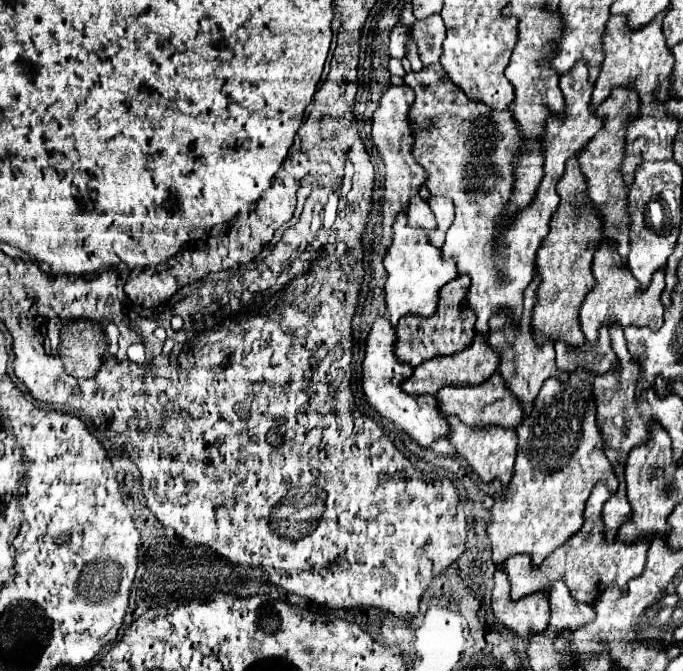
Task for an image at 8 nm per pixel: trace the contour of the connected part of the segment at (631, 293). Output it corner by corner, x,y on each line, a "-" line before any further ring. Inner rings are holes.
604,239
602,245
594,253
592,271
594,271
594,277
596,277
596,287
594,287
594,291
588,293
586,301
580,307
580,323
582,323
582,331
586,335
586,341
596,343
598,329
602,325
610,327
612,323
620,323
622,327
630,327
630,325
650,327
650,329
660,327
662,313
664,313
664,305
660,301
660,295
666,287
664,269
658,269
652,275
650,285
640,291
640,283
634,279
634,275
622,263
622,257
616,253
612,239

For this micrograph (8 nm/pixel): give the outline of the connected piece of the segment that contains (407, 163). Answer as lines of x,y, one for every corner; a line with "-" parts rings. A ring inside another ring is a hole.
408,85
400,87
390,87
374,111
374,121
372,121
372,141
386,165
386,193
384,193
384,205
382,205
382,245
388,247
392,239
392,225
394,219
400,211
404,211
410,205
410,199
420,191
420,187
426,185
428,173
426,169
412,157
412,145
414,137
412,131
404,125
408,121
408,113
412,107
412,101
416,99
416,93

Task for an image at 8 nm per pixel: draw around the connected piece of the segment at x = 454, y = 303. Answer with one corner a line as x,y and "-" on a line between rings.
458,275
450,283
444,285
438,301
438,309
432,317
416,317
416,315
406,315
400,319
396,333
398,333
398,343
396,343
396,357
412,367
422,365
424,361
440,355
452,355
462,349
466,349
476,331
474,331
474,321
476,315
470,311
466,293
470,287
470,277
468,275

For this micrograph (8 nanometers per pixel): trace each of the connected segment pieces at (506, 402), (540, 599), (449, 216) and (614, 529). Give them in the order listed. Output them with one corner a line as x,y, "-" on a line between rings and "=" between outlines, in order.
496,371
490,379
480,385
450,385
436,393
440,409
444,415
458,415
470,427
484,427
484,425
500,425
500,427
516,427
524,419
524,407
516,399
516,395
504,385
500,371
=
496,571
496,587
492,591
494,619
518,633
528,637
530,631
544,631
550,619
548,591
536,591
518,601
510,599
510,583
504,571
=
430,197
428,199
434,215
436,215
436,221
438,221
438,227
442,231
448,231
452,221
454,221
454,203
446,197
=
622,481
622,487
612,495
612,499
604,505
604,527
606,527
606,537
614,539
618,533
620,525
630,519
630,503
626,497
626,487

